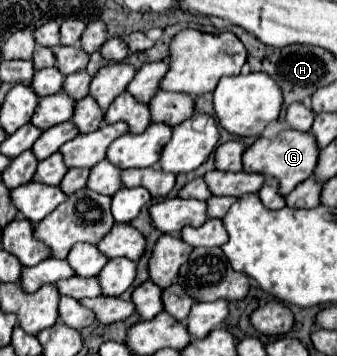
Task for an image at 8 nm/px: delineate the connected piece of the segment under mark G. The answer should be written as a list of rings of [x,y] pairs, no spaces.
[[[281,130],[275,138],[259,138],[249,150],[243,154],[243,170],[259,172],[265,176],[273,176],[279,180],[279,192],[287,196],[297,184],[311,178],[319,160],[317,138],[311,132],[297,132],[297,130]]]

